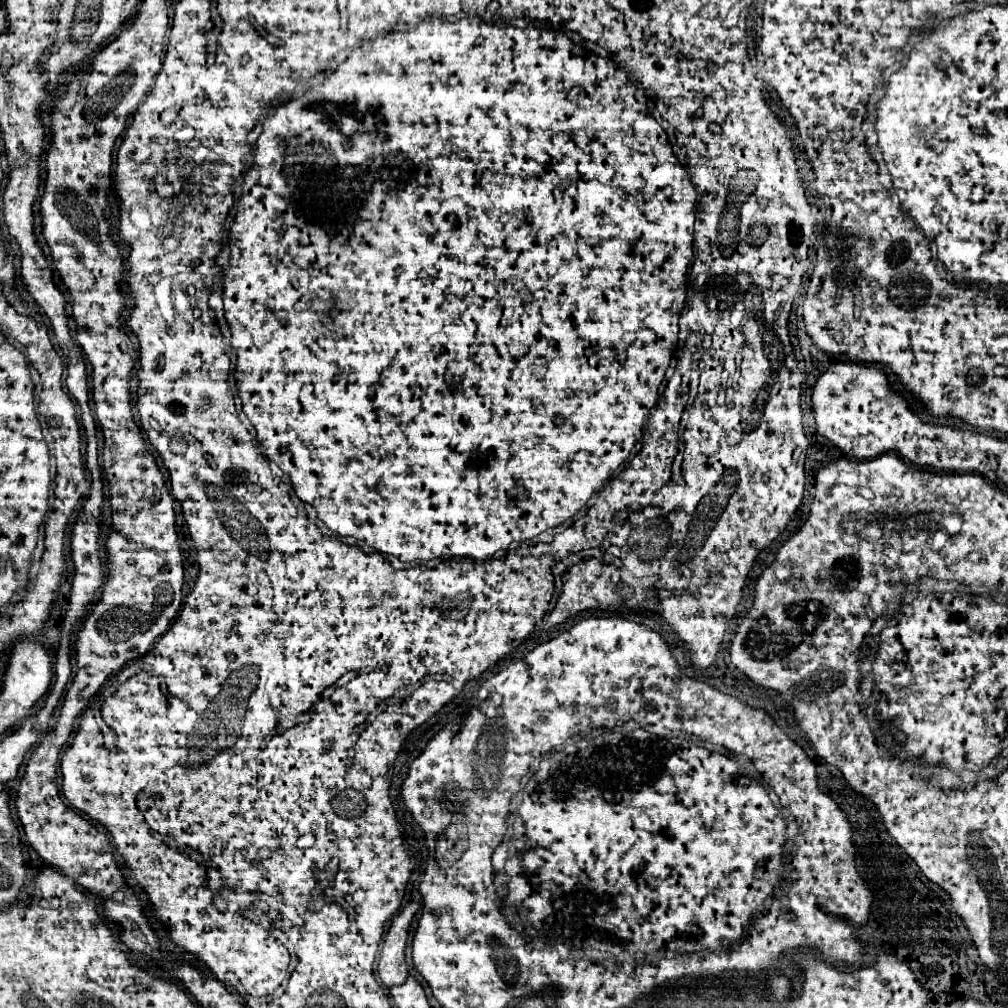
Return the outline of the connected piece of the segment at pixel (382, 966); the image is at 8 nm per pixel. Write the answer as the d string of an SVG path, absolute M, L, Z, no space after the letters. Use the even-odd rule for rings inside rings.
M409 902L393 918L393 922L385 934L385 942L383 942L383 948L379 954L377 972L379 972L383 986L387 986L387 988L403 984L409 976L407 974L407 962L405 962L405 946L407 946L409 924L411 924L417 908L419 908L417 902Z

